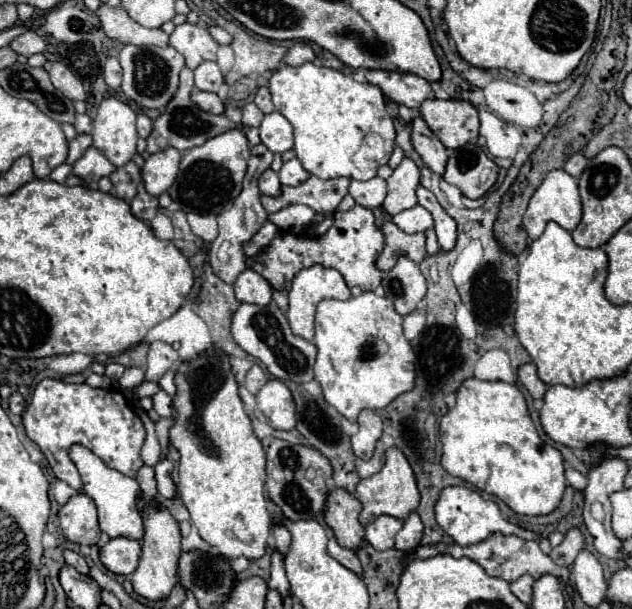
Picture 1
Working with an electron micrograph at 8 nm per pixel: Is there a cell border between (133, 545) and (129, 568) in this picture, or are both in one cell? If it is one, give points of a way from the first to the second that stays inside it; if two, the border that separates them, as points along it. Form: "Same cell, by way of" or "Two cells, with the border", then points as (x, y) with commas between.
Same cell, by way of (133, 557)

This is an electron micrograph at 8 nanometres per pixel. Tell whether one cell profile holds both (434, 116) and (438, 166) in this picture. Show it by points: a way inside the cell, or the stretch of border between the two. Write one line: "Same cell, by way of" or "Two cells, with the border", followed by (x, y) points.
Two cells, with the border (420, 115), (431, 129), (431, 132), (448, 149)

